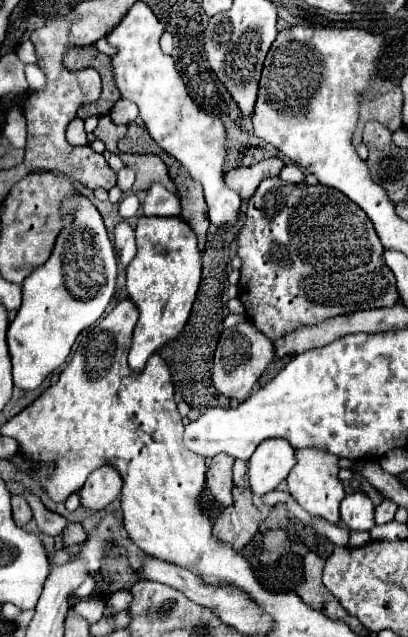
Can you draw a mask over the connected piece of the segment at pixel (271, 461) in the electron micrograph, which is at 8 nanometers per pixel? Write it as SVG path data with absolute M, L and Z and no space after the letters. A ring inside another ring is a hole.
M284 439L262 441L250 457L250 487L254 495L274 491L296 465L296 449Z

